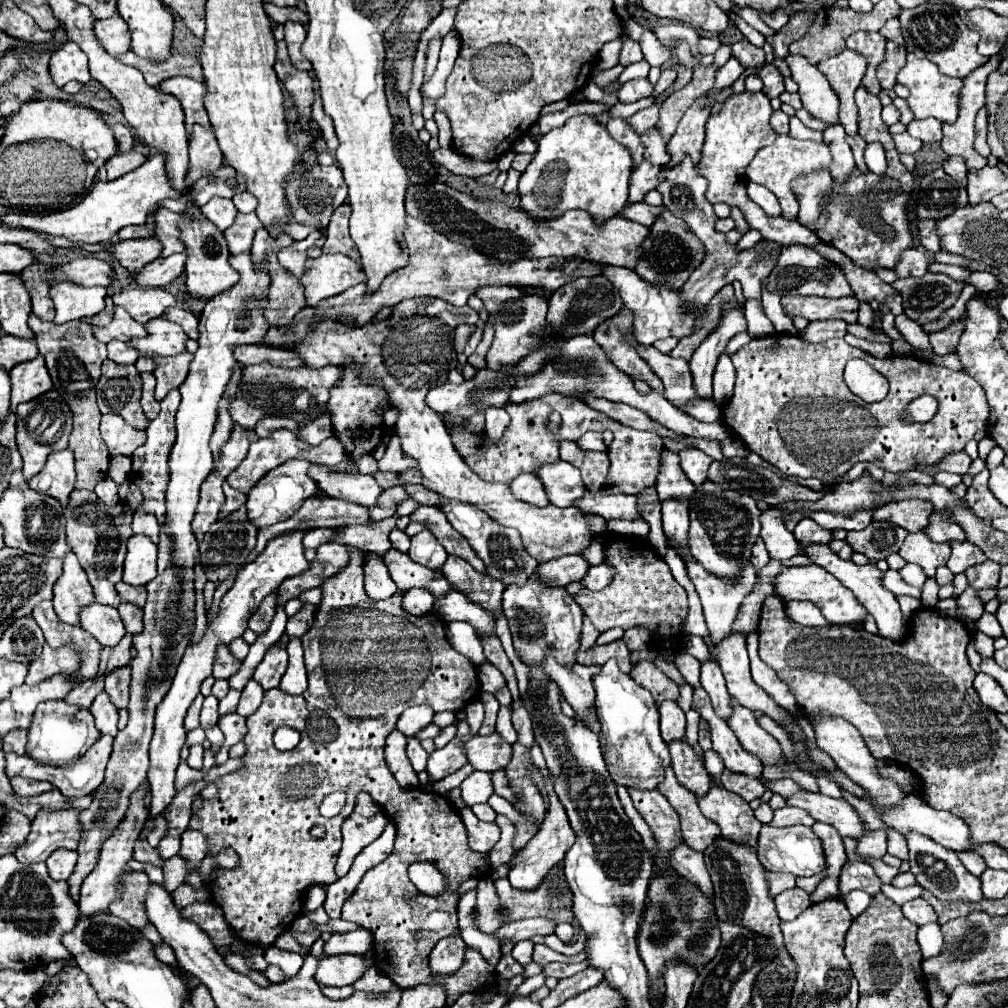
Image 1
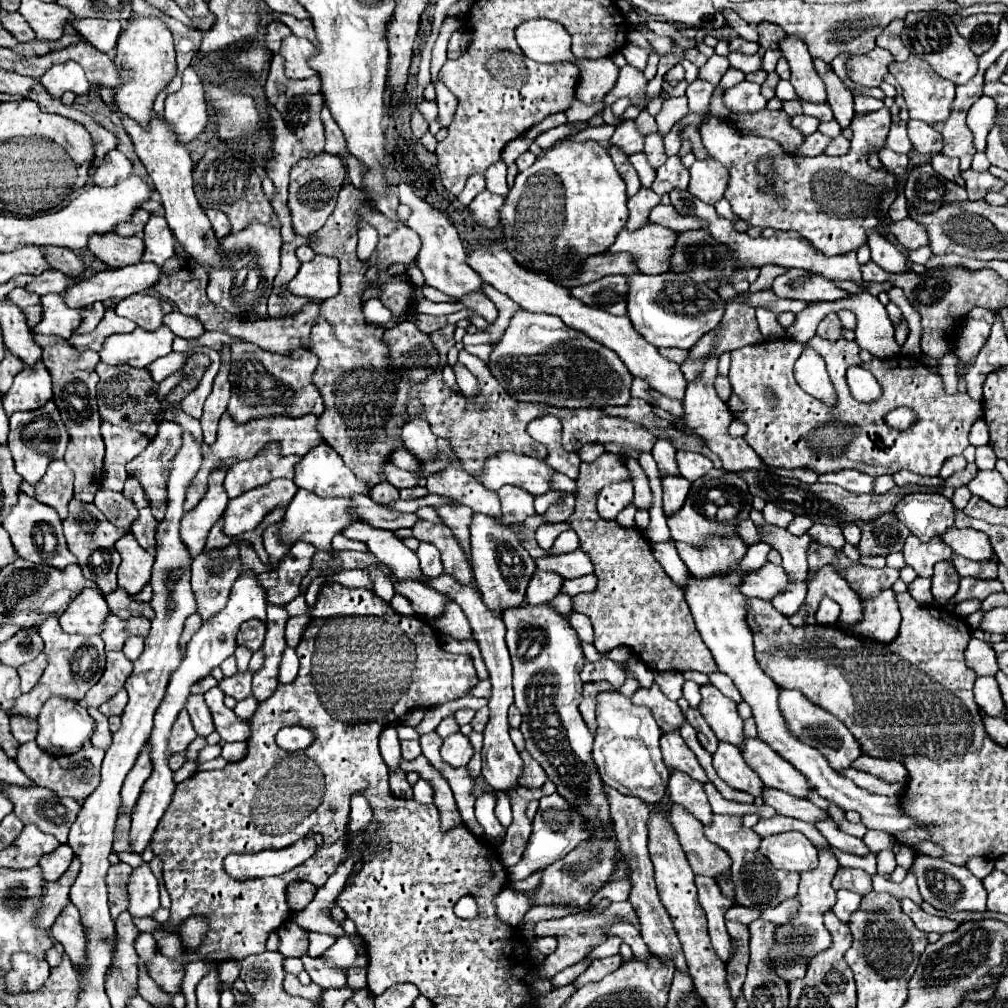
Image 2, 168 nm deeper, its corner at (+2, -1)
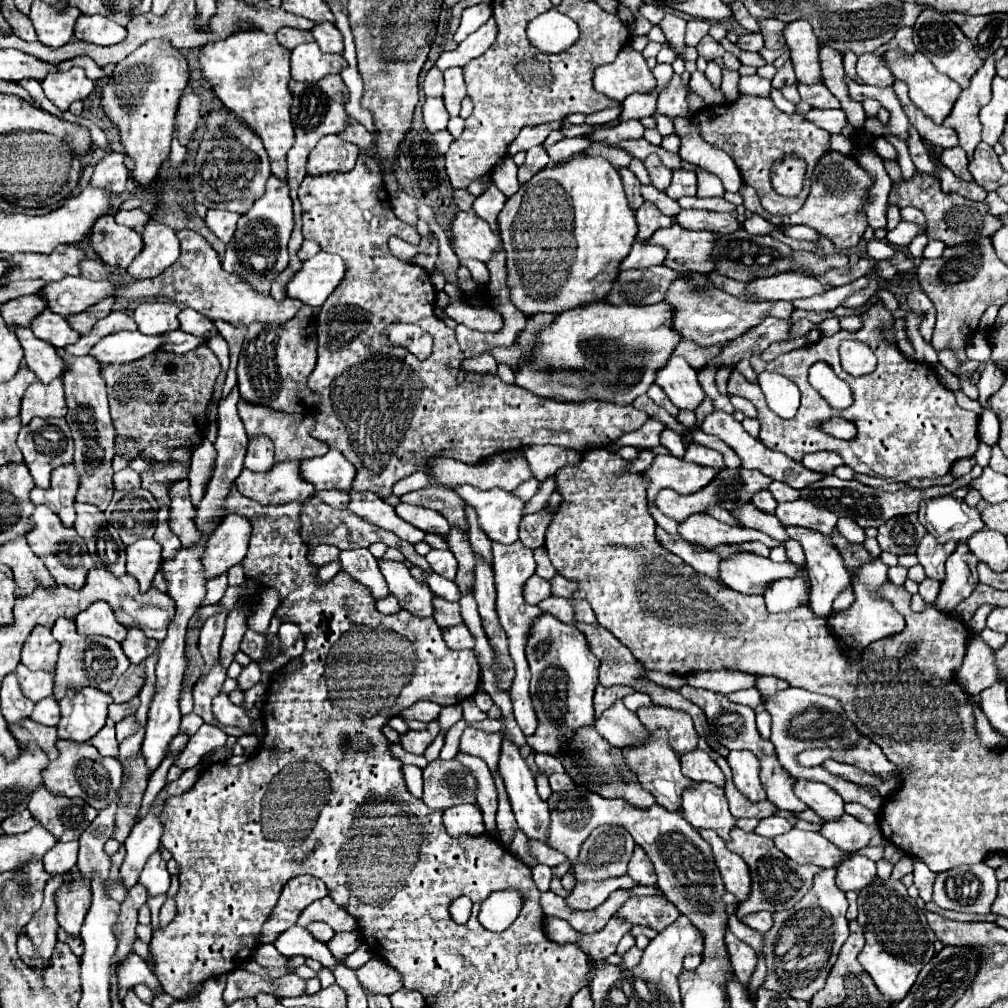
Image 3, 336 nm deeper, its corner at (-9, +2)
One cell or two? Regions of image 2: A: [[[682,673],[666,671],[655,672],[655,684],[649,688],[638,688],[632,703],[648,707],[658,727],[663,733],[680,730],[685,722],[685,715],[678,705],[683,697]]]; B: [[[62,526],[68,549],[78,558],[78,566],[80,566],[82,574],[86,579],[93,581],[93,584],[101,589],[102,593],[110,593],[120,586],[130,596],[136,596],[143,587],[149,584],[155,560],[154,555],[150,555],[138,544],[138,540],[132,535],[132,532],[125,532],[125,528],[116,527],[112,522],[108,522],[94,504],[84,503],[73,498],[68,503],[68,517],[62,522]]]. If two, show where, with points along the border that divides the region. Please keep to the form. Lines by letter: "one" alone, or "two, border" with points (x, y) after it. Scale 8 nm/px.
A: two, border (654, 684), (669, 698), (677, 702)
B: two, border (126, 534), (114, 544), (115, 551), (120, 558), (116, 570), (116, 582), (119, 585)

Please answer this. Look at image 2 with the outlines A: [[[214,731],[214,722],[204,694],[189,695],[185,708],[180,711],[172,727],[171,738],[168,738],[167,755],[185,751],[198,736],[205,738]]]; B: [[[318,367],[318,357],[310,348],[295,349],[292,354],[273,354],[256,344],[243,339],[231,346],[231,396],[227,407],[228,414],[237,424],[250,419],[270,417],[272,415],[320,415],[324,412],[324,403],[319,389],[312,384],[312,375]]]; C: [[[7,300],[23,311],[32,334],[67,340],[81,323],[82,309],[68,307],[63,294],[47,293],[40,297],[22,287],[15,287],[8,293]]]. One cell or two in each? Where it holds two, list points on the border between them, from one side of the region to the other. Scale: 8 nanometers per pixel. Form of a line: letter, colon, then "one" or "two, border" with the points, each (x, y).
A: two, border (185, 707), (191, 724), (199, 735)
B: one
C: two, border (41, 297), (42, 317), (31, 329)

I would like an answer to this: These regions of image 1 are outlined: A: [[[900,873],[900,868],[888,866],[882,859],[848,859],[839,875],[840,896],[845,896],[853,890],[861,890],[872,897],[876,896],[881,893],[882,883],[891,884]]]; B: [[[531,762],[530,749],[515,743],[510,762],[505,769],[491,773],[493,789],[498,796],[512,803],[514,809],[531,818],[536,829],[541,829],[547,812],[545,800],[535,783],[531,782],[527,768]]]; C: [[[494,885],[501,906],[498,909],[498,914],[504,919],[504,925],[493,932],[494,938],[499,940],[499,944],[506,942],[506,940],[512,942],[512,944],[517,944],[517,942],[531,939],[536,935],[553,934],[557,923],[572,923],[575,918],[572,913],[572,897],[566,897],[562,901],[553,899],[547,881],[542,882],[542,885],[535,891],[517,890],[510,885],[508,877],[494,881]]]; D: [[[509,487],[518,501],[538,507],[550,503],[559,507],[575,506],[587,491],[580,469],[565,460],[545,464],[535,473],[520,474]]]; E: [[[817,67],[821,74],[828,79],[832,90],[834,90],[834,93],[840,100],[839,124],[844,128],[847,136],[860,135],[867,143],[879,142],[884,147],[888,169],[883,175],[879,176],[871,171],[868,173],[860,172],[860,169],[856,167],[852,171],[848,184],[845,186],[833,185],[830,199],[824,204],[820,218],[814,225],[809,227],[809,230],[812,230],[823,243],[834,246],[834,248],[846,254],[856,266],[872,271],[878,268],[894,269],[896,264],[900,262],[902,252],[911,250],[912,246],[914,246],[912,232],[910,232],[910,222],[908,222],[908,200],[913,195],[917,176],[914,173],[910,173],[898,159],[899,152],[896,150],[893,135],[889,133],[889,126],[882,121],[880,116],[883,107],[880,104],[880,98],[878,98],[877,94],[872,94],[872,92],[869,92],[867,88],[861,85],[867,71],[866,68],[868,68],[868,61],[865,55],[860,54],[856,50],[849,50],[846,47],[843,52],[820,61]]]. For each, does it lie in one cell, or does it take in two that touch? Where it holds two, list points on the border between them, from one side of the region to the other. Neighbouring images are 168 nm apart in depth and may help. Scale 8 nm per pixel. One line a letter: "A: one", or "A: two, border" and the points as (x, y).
A: two, border (863, 860), (873, 867), (874, 873), (883, 882)
B: two, border (504, 769), (508, 785), (514, 796), (512, 803)
C: two, border (557, 922), (553, 919), (537, 916), (504, 923)
D: two, border (535, 472), (544, 486), (546, 496), (550, 502)
E: two, border (860, 84), (854, 92), (854, 101), (857, 107), (858, 134)

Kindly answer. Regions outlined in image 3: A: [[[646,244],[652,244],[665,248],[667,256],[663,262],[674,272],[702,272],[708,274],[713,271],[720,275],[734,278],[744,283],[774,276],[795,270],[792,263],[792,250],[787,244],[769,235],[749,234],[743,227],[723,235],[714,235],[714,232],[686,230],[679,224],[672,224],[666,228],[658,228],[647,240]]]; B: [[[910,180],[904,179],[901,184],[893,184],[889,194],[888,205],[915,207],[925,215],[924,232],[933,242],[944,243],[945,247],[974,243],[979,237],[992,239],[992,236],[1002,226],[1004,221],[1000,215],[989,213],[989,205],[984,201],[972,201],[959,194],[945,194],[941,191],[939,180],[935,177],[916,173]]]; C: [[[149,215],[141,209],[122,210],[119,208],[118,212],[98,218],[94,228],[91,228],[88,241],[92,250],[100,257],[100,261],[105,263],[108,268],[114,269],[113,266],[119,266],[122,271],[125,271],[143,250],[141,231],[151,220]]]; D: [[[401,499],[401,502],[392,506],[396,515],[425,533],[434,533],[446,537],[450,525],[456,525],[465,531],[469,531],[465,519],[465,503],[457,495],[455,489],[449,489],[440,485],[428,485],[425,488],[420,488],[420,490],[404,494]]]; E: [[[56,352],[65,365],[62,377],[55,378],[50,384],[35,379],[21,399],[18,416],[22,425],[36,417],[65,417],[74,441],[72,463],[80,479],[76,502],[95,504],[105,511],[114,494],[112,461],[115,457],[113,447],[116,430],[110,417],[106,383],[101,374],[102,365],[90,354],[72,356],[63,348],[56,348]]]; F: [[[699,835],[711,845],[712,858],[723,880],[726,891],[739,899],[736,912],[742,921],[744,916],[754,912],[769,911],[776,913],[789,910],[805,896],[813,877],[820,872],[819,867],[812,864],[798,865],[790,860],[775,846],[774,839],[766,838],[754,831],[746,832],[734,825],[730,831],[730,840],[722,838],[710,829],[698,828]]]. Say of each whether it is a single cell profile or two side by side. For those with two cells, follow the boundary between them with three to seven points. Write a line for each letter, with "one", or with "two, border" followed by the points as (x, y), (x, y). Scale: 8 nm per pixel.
A: two, border (717, 236), (711, 245), (712, 270)
B: one
C: two, border (114, 213), (113, 218), (117, 222), (133, 227), (140, 232)
D: two, border (401, 501), (436, 509), (447, 519), (449, 525)
E: two, border (62, 377), (63, 394), (67, 409), (65, 416)
F: two, border (726, 841), (726, 846), (734, 851), (748, 868), (749, 890), (745, 899), (740, 902)

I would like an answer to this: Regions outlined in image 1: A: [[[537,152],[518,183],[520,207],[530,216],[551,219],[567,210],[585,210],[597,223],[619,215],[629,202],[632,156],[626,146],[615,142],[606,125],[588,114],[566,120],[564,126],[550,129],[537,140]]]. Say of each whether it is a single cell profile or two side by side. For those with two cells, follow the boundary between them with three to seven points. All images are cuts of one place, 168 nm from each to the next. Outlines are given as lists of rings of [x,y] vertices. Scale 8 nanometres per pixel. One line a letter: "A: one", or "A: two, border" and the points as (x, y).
A: one

